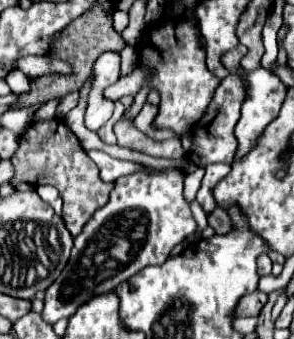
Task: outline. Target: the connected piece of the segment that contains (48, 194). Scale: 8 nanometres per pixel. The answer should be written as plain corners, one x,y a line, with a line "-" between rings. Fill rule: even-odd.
43,185
43,187
37,187
37,193
39,193
39,197
41,197
45,203
49,203
49,205
55,209
57,215
62,217
63,201
55,187
51,187
51,185

